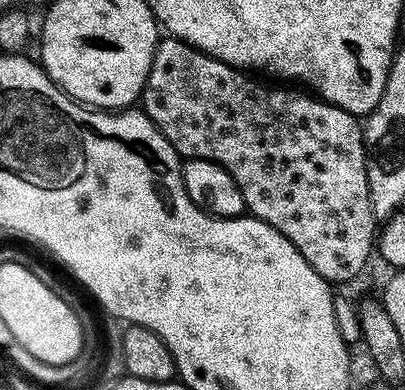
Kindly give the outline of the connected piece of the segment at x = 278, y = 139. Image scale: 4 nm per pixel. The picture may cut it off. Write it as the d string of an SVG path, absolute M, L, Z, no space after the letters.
M175 38L161 39L156 46L156 53L150 66L150 74L144 83L142 93L142 111L144 115L150 117L156 123L156 129L163 134L174 146L174 150L180 157L189 160L209 160L218 166L222 166L238 182L238 190L242 190L244 207L256 219L266 222L274 230L278 230L292 243L294 247L310 262L310 266L324 280L339 286L347 280L352 280L368 264L368 255L373 255L374 241L378 236L378 221L372 215L370 206L370 190L368 189L368 179L366 178L366 162L368 156L364 153L364 129L361 121L353 116L351 112L342 110L338 106L328 104L325 100L317 98L312 94L300 92L287 92L287 87L267 88L264 84L259 84L256 80L248 77L247 71L235 68L232 64L227 64L221 60L214 59L210 54L200 52L194 46L190 46L185 40Z

